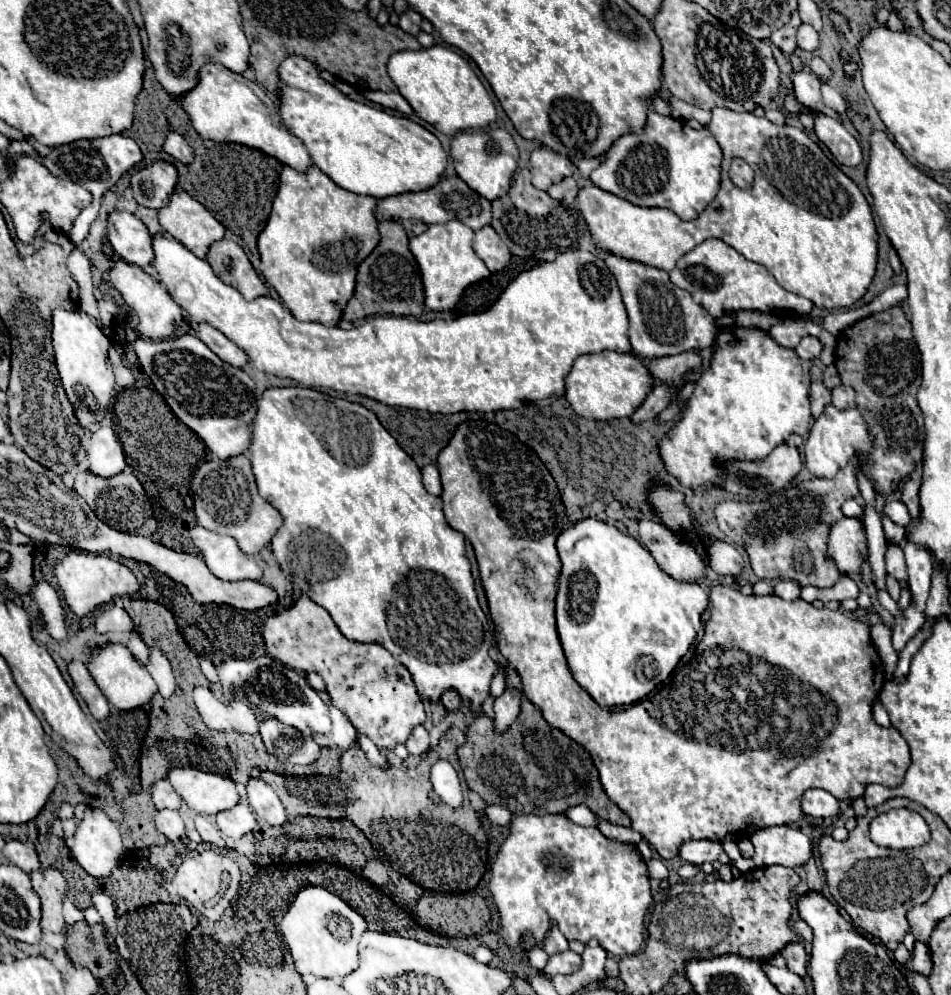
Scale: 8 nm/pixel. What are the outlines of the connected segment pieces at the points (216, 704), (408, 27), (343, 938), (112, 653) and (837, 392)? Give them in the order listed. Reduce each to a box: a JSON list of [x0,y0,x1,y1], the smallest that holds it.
[[194,686,258,734],[400,8,422,34],[280,886,368,978],[88,644,158,710],[832,386,854,410]]

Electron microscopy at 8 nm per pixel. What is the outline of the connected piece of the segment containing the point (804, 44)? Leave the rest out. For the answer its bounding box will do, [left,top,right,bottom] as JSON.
[798,24,818,52]

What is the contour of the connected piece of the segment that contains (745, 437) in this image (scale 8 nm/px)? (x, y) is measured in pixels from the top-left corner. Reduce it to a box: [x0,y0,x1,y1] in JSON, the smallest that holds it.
[660,326,810,490]

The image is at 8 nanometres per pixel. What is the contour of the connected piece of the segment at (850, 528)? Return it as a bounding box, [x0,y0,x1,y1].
[828,518,868,574]

